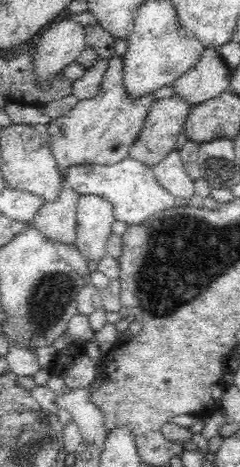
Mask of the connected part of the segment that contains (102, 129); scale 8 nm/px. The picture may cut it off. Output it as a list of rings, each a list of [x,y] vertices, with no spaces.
[[[115,56],[109,60],[109,67],[102,79],[97,96],[80,100],[64,116],[50,120],[50,146],[58,162],[58,168],[65,175],[65,167],[75,163],[98,163],[110,165],[130,156],[130,149],[148,119],[150,105],[156,99],[152,94],[140,97],[130,96],[124,87],[124,59]]]

